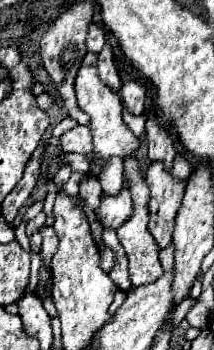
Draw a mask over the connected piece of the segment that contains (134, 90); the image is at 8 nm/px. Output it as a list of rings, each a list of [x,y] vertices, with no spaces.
[[[129,81],[121,87],[119,91],[119,97],[121,97],[121,103],[123,107],[133,113],[133,115],[141,115],[143,113],[143,107],[145,107],[145,97],[147,97],[147,91],[141,83],[137,81]]]

